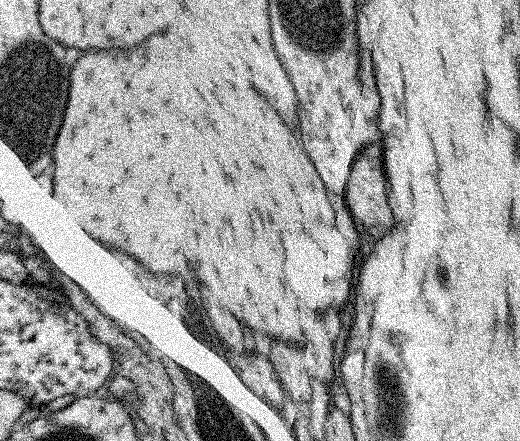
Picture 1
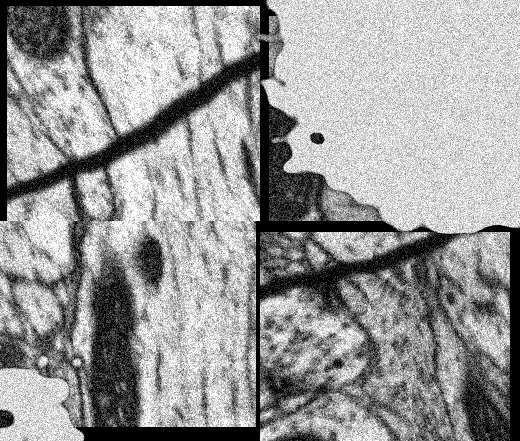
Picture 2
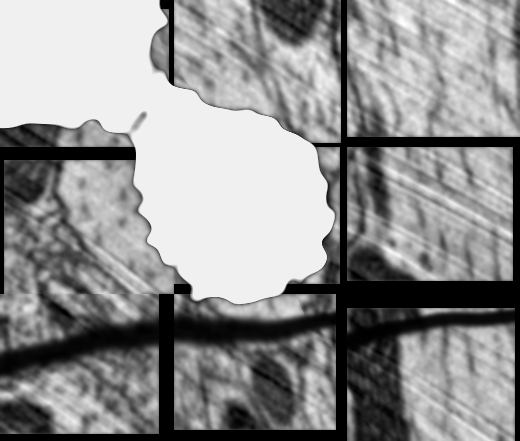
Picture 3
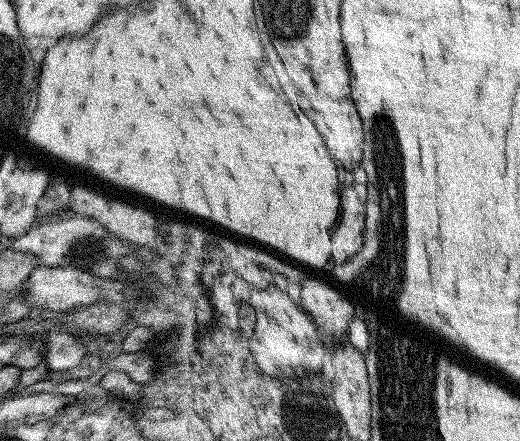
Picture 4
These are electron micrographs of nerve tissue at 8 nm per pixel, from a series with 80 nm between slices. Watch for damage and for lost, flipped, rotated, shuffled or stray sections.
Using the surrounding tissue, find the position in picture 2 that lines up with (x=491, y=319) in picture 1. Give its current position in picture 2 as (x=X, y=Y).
(x=197, y=299)

